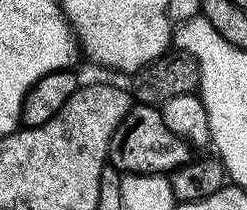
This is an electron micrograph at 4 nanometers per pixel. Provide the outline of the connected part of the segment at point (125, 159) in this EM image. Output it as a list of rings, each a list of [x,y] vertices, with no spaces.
[[[143,104],[133,105],[128,114],[118,124],[108,149],[109,163],[121,175],[164,174],[185,166],[190,161],[189,143],[179,138],[164,122],[164,115],[157,107]]]

